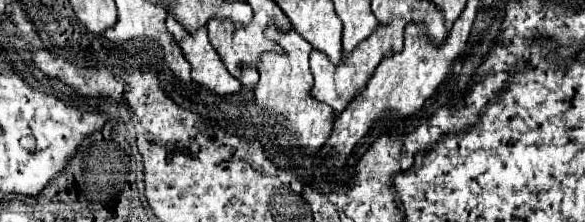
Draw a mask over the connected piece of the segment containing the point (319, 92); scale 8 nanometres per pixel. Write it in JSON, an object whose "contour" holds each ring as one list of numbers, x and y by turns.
{"contour":[[389,20,389,24,379,24,377,32,373,32,373,36,369,36,369,40,363,40,357,48,353,48,353,52,349,52,349,56,345,56,345,52,341,54,341,64,331,64,331,60,325,60,325,56,321,56,321,52,313,50,309,60,311,60,311,72,315,76,315,84,313,84,313,96,325,104,329,104,335,114,343,112,347,108,347,104,353,98,355,88,361,88,367,84,369,76,375,72,377,64,381,62,381,58,387,52,399,52,403,48,403,28,405,28,405,20]]}

